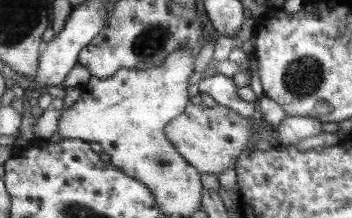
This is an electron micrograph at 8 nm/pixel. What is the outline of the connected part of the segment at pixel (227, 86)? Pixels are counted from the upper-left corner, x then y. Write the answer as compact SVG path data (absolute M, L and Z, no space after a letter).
M212 74L198 83L199 93L210 95L216 104L231 108L237 115L244 118L257 117L257 102L246 102L238 96L238 88L231 77Z

